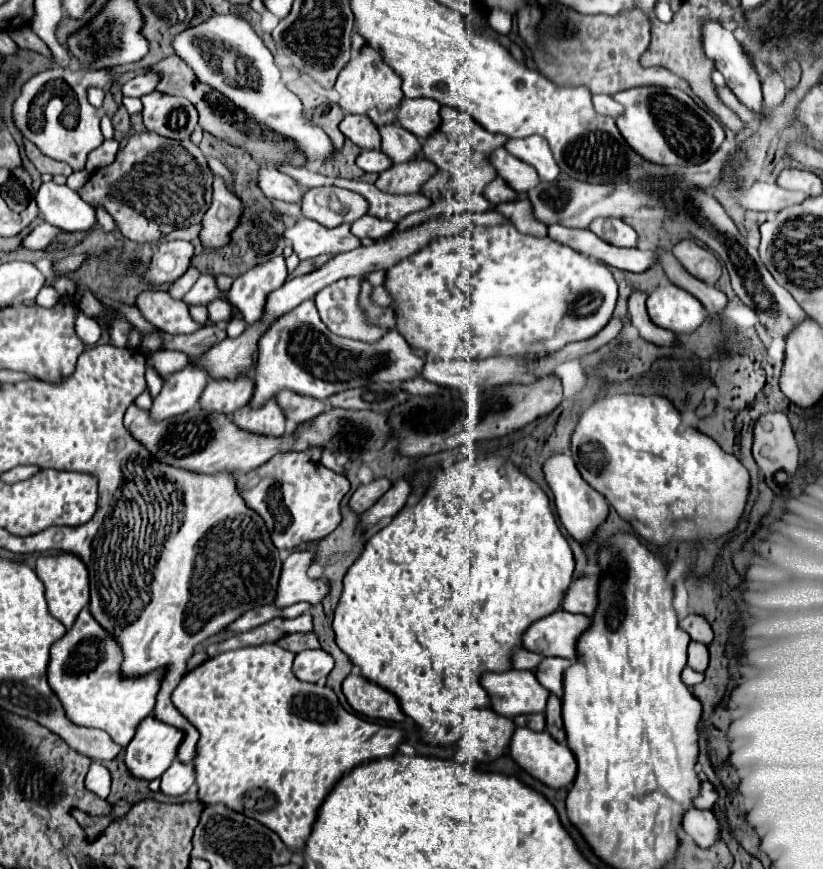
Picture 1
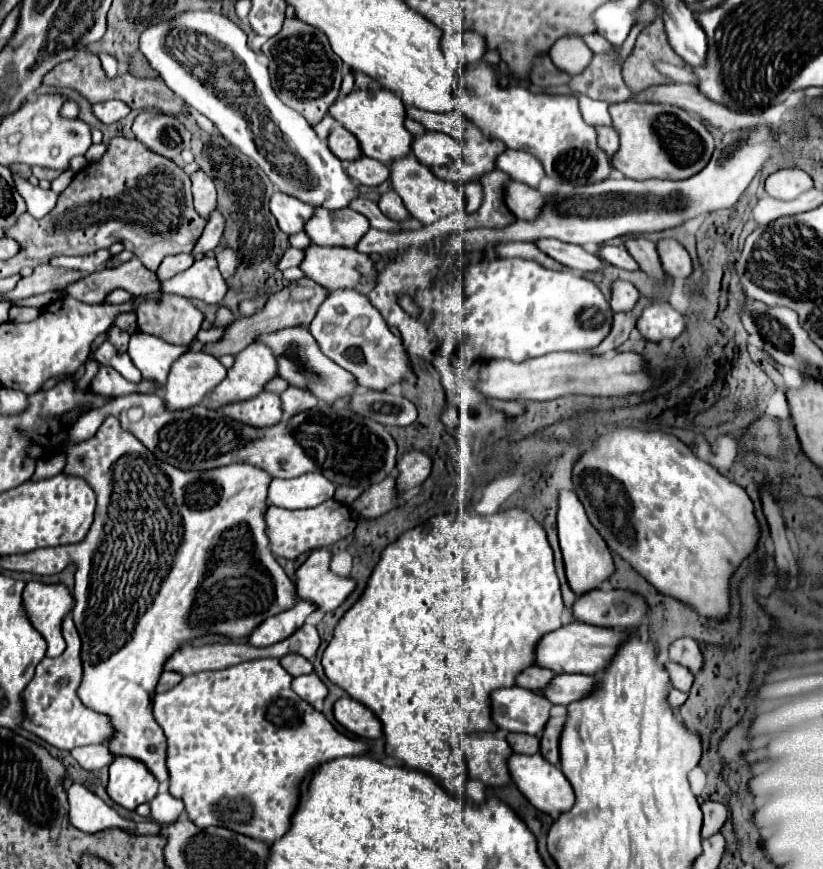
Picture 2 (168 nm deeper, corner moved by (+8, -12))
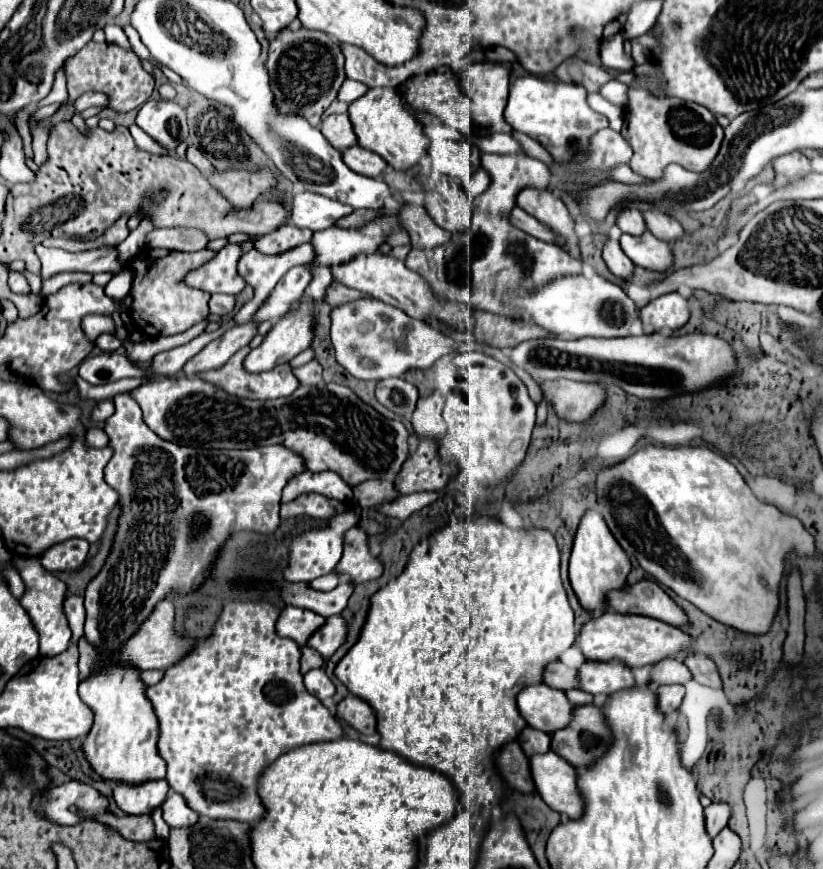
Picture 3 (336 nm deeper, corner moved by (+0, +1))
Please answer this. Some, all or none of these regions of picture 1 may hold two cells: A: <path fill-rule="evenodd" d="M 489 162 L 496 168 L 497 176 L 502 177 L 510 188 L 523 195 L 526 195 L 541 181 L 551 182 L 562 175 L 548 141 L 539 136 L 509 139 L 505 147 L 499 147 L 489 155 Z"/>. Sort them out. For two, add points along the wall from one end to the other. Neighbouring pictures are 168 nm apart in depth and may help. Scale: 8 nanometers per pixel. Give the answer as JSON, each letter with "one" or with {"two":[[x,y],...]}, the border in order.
{"A":{"two":[[504,148],[514,157],[527,162],[541,180]]}}

